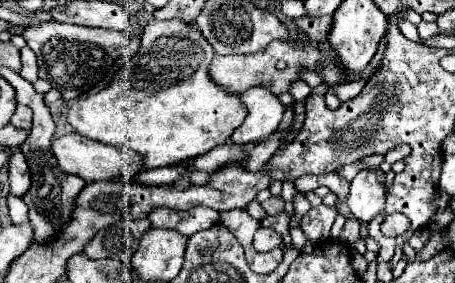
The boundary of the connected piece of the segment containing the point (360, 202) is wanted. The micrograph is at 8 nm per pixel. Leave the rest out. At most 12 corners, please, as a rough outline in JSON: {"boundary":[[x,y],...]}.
{"boundary":[[374,172],[352,180],[346,204],[358,222],[370,222],[386,204]]}

